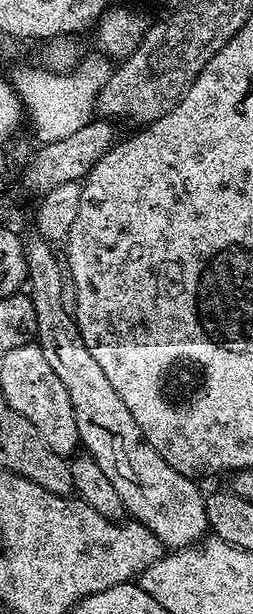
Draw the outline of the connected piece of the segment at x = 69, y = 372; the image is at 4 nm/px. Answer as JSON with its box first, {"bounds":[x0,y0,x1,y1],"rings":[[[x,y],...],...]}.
{"bounds":[25,238,208,550],"rings":[[[42,238],[27,240],[25,244],[25,262],[27,263],[27,279],[29,285],[29,295],[33,302],[33,310],[37,310],[37,334],[35,340],[41,346],[41,354],[45,354],[49,367],[53,374],[61,378],[65,385],[65,391],[69,394],[69,402],[73,402],[73,414],[77,418],[77,434],[80,445],[91,442],[91,424],[95,426],[105,426],[109,430],[115,430],[119,434],[119,484],[114,484],[117,491],[117,498],[121,498],[126,515],[130,519],[138,520],[144,524],[154,536],[163,543],[164,549],[178,550],[198,545],[200,541],[208,535],[207,515],[205,514],[205,492],[198,488],[196,481],[192,477],[181,474],[149,446],[149,442],[143,439],[141,426],[137,426],[137,421],[133,414],[129,414],[129,406],[121,402],[121,394],[113,390],[113,385],[109,383],[109,378],[101,370],[101,365],[93,359],[93,354],[89,354],[89,346],[85,346],[85,338],[81,338],[81,330],[77,326],[74,315],[63,305],[63,284],[65,288],[65,268],[64,265],[55,258],[55,252],[50,243]]]}

